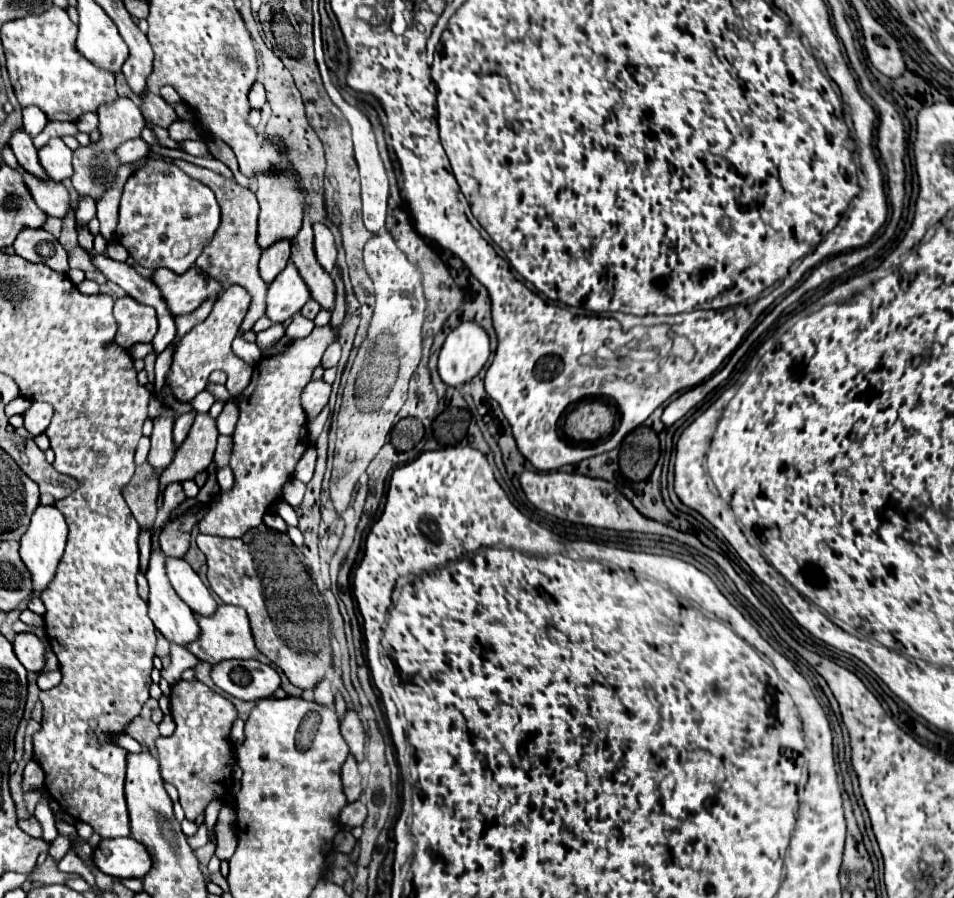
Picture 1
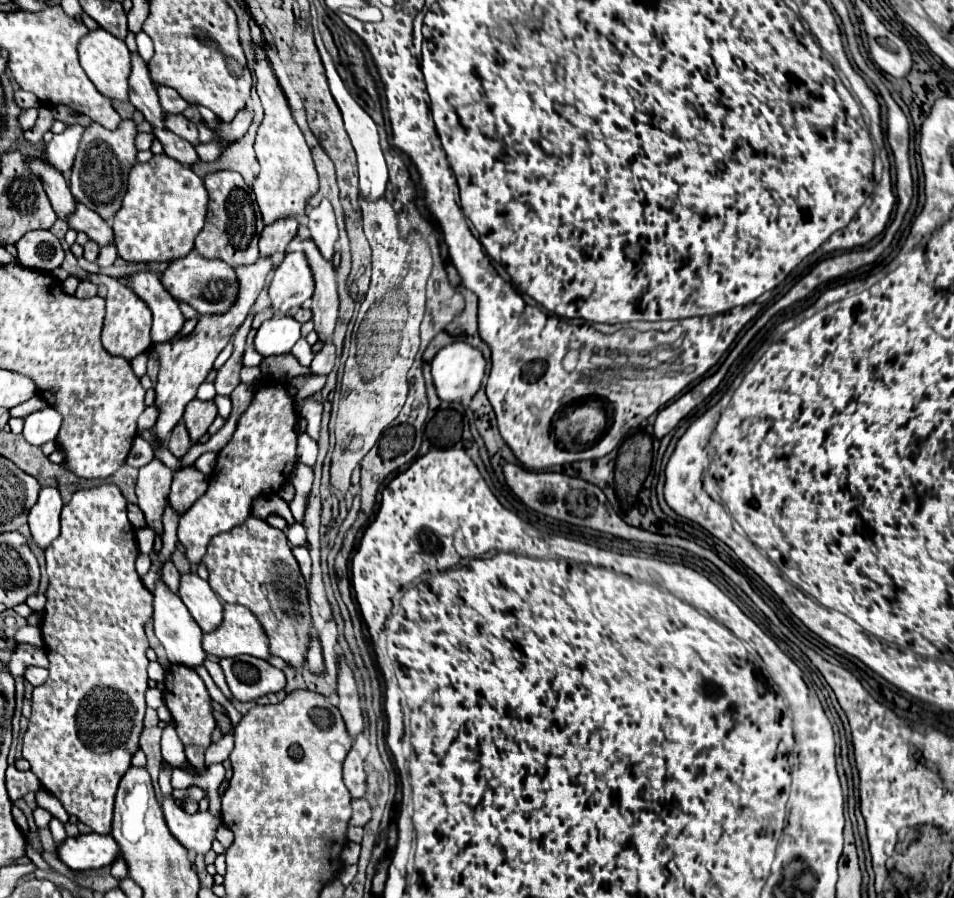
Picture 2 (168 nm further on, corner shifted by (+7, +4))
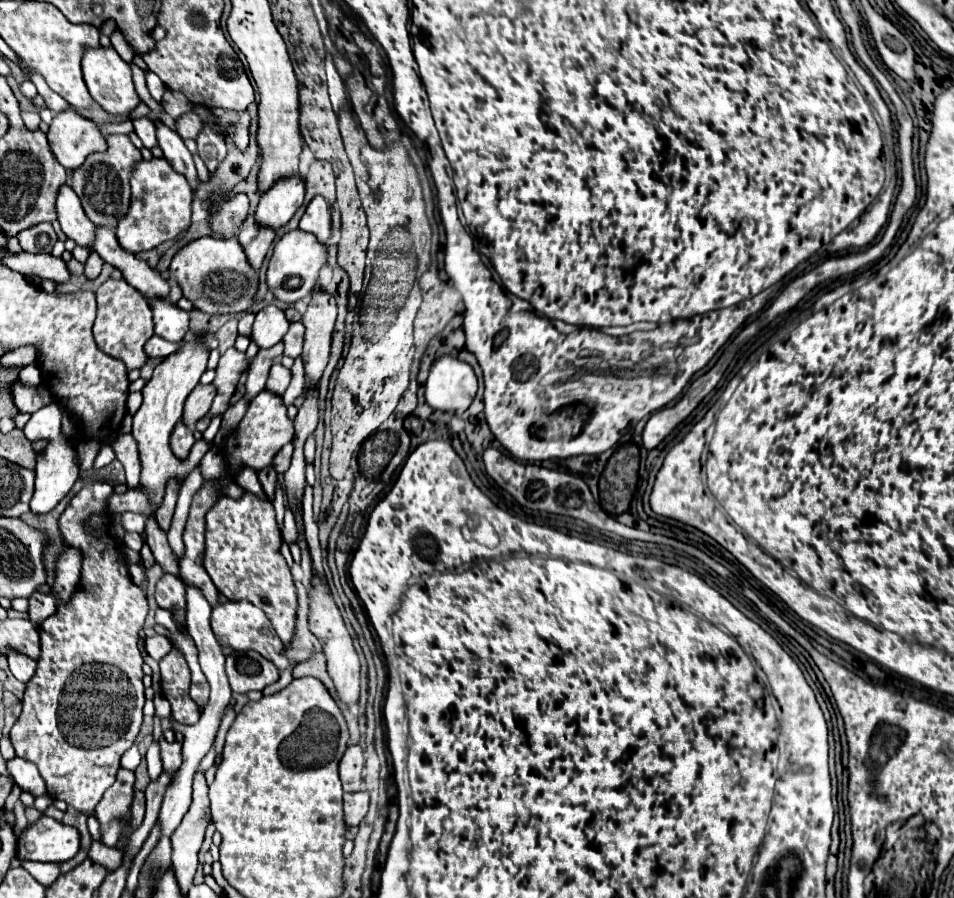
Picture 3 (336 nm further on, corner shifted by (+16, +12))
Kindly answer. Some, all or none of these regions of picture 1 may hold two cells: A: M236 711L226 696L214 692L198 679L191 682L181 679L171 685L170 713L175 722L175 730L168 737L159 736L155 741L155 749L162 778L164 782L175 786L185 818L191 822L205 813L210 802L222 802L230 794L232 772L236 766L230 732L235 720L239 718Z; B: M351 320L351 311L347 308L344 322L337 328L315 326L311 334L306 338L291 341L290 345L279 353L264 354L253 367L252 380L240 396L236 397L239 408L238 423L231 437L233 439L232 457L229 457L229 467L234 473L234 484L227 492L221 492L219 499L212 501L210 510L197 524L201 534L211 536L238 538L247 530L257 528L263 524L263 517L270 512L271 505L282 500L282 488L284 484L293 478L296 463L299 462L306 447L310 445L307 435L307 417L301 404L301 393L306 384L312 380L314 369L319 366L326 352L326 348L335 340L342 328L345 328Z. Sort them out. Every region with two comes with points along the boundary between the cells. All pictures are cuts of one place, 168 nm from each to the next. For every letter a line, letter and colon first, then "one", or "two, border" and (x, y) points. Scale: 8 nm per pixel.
A: one
B: one

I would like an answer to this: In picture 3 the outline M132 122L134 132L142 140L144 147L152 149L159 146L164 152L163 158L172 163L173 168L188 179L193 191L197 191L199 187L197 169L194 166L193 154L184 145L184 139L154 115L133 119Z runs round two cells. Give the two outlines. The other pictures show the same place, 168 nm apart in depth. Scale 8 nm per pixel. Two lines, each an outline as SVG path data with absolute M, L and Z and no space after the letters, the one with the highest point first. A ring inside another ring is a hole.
M154 115L149 117L152 120L153 127L155 127L157 146L164 152L163 158L172 163L173 168L188 179L193 191L197 191L197 187L199 187L197 169L194 166L193 154L184 145L184 139L178 136L174 130L170 130L164 122L158 120Z
M149 116L133 119L132 122L134 132L136 132L138 138L142 140L145 148L152 149L157 146L155 127L153 127L152 120Z

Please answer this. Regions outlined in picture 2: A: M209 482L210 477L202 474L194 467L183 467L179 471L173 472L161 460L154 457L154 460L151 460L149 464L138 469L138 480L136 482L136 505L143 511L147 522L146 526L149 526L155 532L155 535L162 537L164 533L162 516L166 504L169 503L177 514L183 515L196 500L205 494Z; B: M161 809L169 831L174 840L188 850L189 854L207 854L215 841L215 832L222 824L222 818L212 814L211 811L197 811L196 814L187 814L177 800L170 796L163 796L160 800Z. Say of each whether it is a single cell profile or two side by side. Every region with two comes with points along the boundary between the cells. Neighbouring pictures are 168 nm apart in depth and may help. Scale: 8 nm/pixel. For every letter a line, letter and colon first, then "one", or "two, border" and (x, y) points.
A: two, border (174, 472), (167, 496), (168, 502)
B: one

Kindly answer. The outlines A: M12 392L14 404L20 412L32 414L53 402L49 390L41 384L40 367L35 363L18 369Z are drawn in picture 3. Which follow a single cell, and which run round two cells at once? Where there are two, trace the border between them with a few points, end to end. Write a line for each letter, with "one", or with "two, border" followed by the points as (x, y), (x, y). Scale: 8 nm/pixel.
A: two, border (16, 380), (27, 386), (40, 384)

